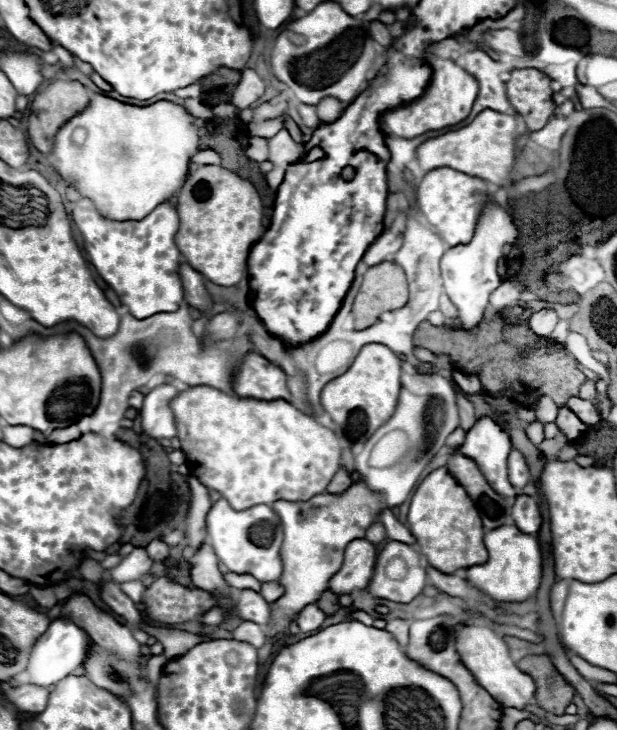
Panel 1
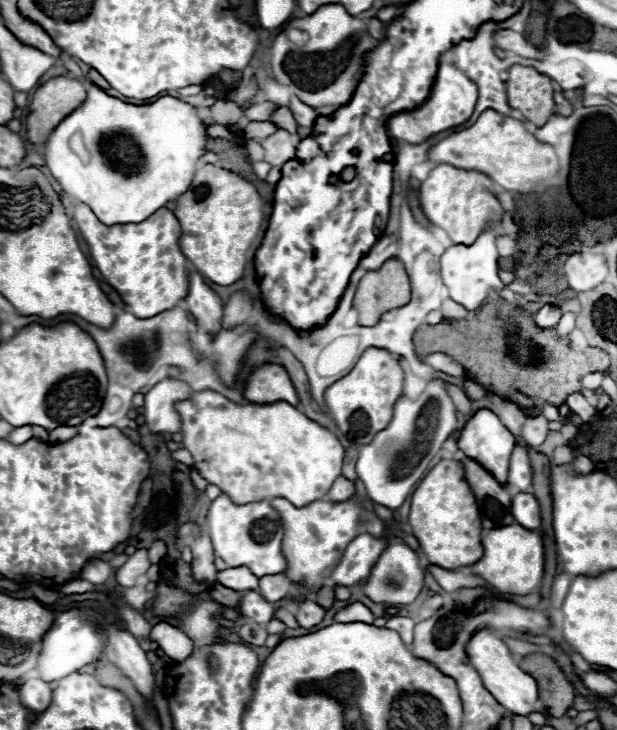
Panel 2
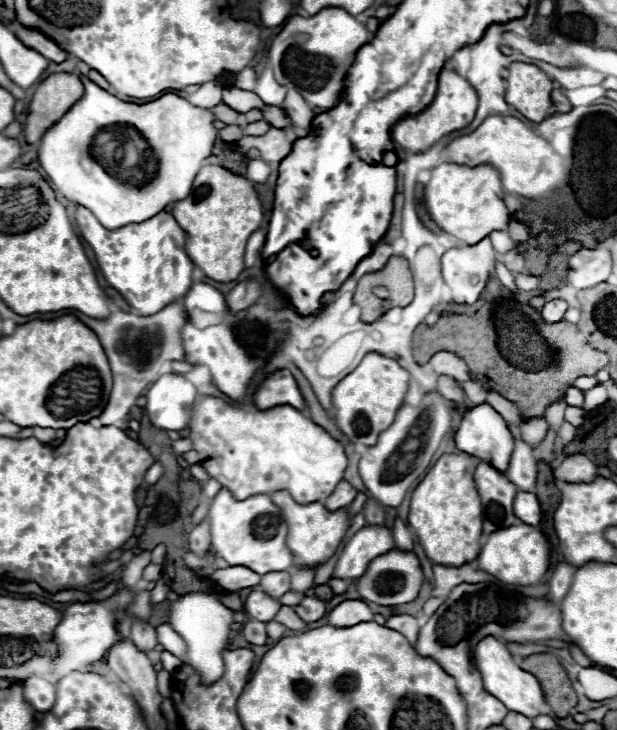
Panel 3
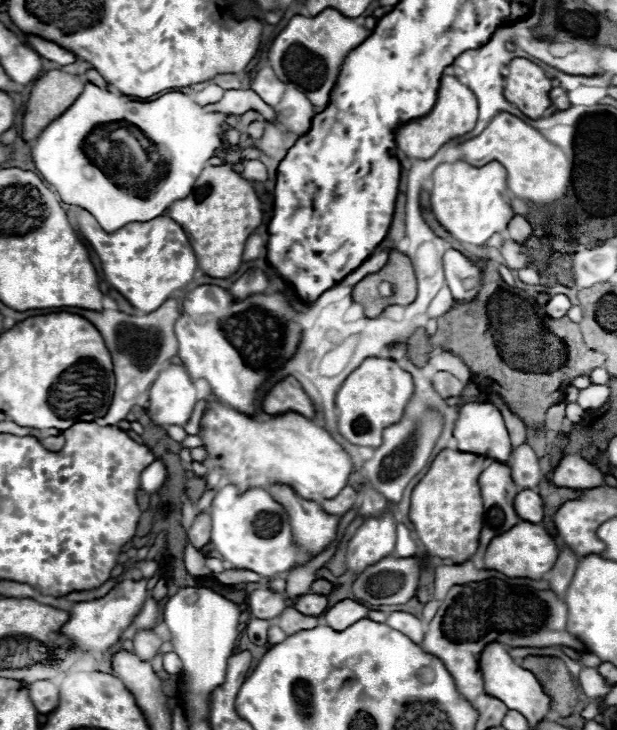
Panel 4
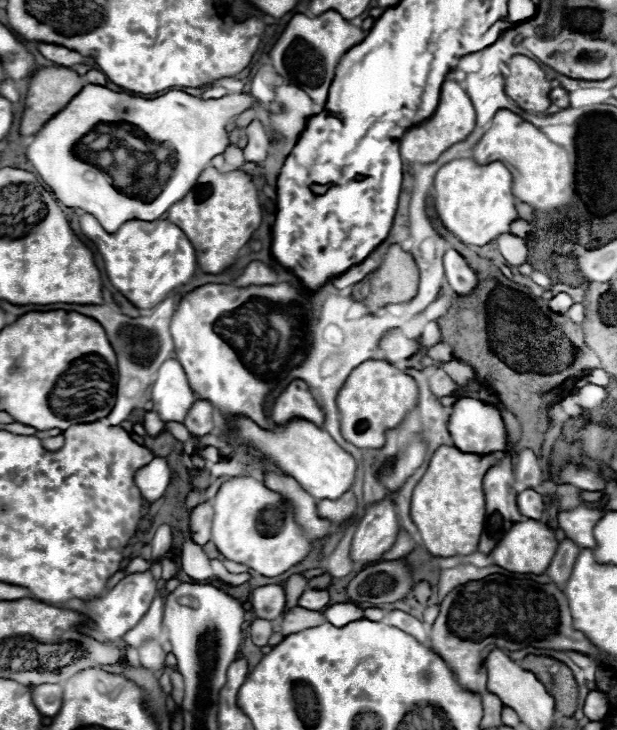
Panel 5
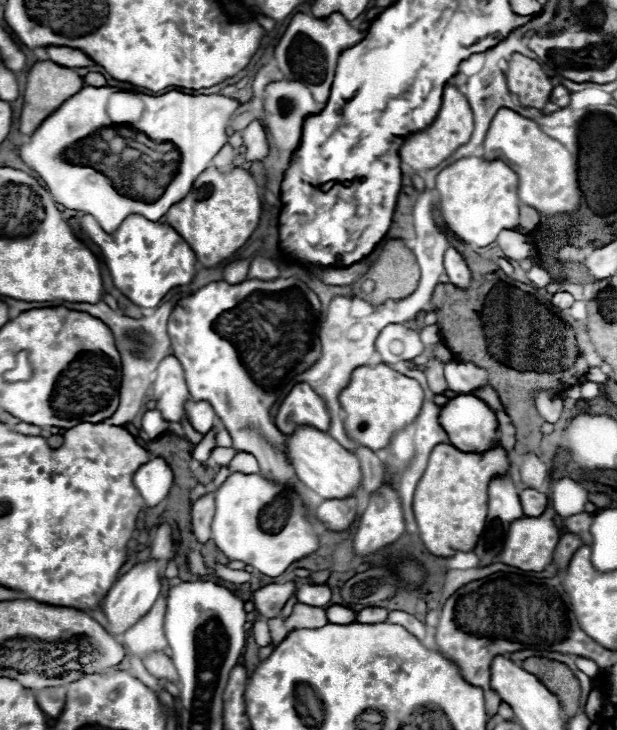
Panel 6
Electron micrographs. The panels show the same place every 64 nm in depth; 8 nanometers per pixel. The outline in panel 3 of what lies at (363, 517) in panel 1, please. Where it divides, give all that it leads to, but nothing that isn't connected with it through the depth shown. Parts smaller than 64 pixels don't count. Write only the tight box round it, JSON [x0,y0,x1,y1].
[270,492,352,568]

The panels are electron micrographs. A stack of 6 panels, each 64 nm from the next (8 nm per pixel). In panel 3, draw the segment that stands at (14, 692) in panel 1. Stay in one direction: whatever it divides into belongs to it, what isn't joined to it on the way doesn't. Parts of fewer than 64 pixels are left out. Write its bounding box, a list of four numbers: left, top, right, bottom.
[24,678,56,712]

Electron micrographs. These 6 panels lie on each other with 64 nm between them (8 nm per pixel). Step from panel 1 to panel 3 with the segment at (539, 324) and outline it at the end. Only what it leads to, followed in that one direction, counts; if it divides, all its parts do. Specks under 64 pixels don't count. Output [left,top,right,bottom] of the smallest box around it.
[540,300,568,324]

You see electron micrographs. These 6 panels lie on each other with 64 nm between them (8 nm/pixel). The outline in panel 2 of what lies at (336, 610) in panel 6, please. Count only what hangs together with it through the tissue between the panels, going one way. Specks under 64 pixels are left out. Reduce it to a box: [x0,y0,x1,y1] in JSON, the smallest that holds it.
[334,602,374,624]

